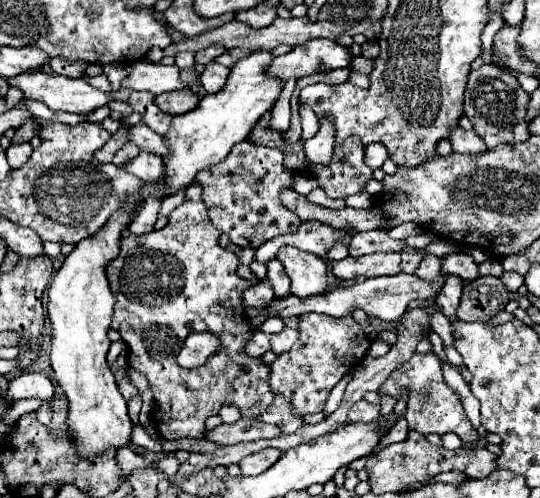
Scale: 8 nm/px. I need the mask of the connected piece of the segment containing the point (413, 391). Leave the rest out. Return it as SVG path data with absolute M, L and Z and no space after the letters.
M416 352L408 362L404 362L404 366L400 366L398 370L394 370L394 374L390 374L390 378L382 384L382 388L378 392L400 398L400 388L402 386L408 386L408 390L410 390L408 408L406 408L406 420L408 420L410 430L416 430L420 434L454 432L454 434L460 436L462 442L468 442L468 444L478 442L480 436L474 430L474 426L470 424L458 394L444 382L442 366L440 366L440 360L434 352L428 352L428 354L418 354Z

